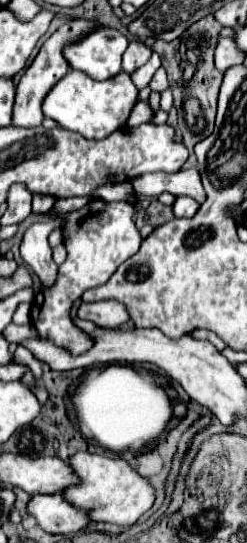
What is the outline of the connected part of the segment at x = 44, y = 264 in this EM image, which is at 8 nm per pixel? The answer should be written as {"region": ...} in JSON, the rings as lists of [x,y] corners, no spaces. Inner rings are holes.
{"region":[[[37,222],[25,232],[21,244],[21,258],[31,266],[45,288],[53,286],[57,278],[57,264],[51,258],[51,246],[47,242],[53,228],[53,222]]]}

